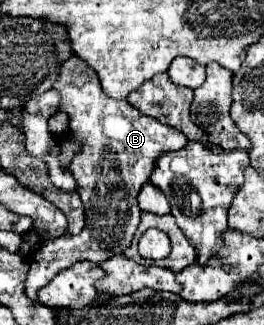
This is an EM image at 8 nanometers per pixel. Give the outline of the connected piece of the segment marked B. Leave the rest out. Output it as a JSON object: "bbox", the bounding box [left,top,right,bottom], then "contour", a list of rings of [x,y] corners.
{"bbox":[26,55,188,299],"contour":[[[76,55],[70,57],[68,63],[62,65],[60,77],[54,83],[54,89],[58,89],[62,95],[60,109],[64,113],[68,113],[72,139],[80,145],[80,151],[72,157],[68,169],[78,181],[78,195],[86,207],[86,225],[84,225],[82,233],[72,235],[70,239],[44,241],[44,245],[34,253],[32,263],[30,263],[30,271],[28,271],[28,279],[26,279],[26,295],[30,295],[30,299],[36,299],[36,291],[40,287],[50,283],[50,279],[58,271],[68,269],[76,261],[88,259],[88,261],[102,263],[114,255],[120,255],[132,243],[132,237],[140,225],[140,207],[138,207],[140,187],[150,179],[150,175],[156,167],[156,161],[164,153],[180,151],[188,143],[188,137],[182,131],[178,131],[170,125],[164,125],[154,117],[142,115],[126,99],[110,99],[108,95],[104,95],[94,71],[90,71],[90,67],[86,67],[86,63]]]}

